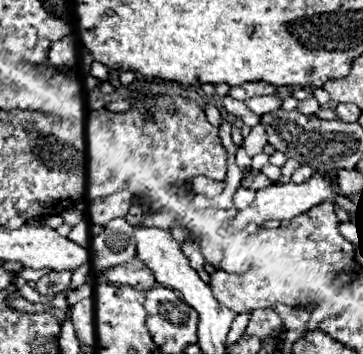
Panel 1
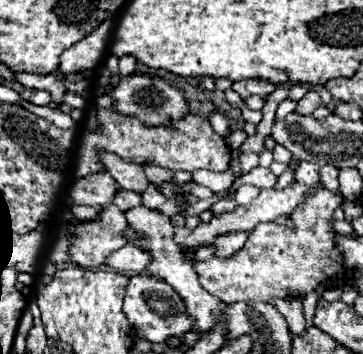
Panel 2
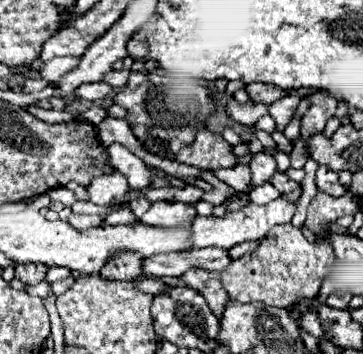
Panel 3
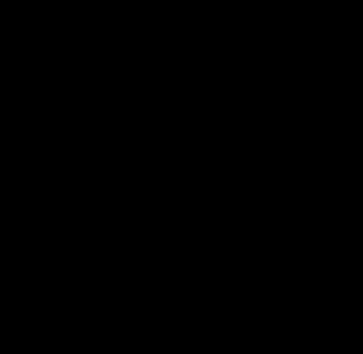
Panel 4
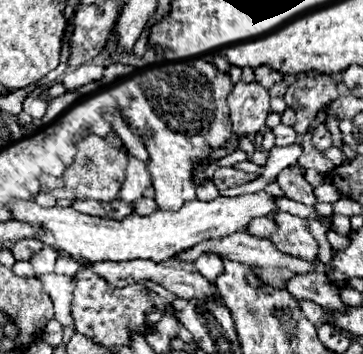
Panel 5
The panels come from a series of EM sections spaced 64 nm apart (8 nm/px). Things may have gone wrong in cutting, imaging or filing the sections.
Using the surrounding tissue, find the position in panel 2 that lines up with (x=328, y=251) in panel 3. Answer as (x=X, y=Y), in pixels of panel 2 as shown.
(x=320, y=245)

